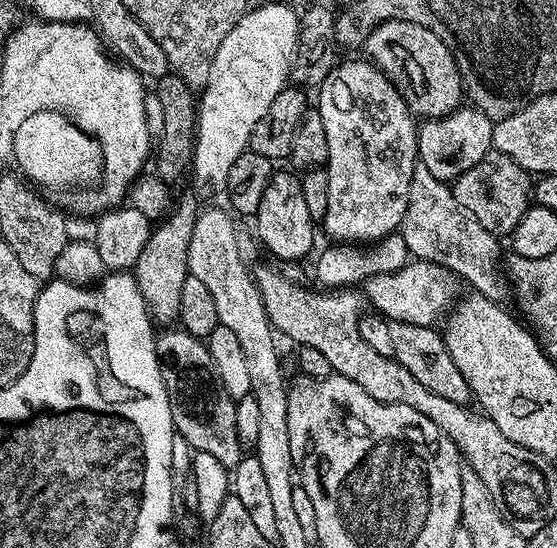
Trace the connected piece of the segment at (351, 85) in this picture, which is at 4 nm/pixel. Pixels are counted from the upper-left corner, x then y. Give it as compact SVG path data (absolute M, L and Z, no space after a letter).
M367 59L348 60L337 63L335 68L330 70L330 74L326 74L326 78L319 81L320 88L320 105L318 111L322 118L322 127L326 129L326 142L330 145L330 154L328 155L328 177L330 178L330 190L326 198L326 214L322 221L324 232L329 236L329 241L343 242L345 245L364 246L369 242L377 242L399 229L400 224L404 220L406 214L406 206L408 205L408 195L410 194L410 182L412 175L418 163L418 153L416 150L416 133L418 131L418 120L414 115L408 103L401 98L400 92L392 85L391 80L376 67L375 64Z

